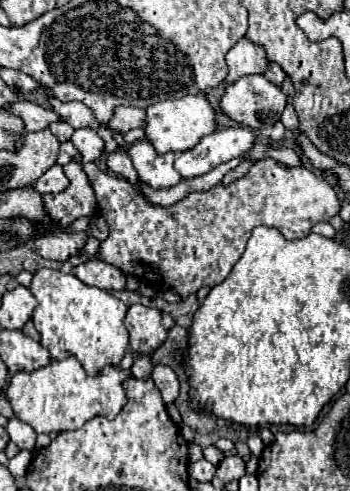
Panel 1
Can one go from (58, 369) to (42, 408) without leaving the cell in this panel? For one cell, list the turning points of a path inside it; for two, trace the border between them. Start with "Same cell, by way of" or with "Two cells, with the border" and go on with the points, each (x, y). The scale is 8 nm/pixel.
Same cell, by way of (39, 400)

